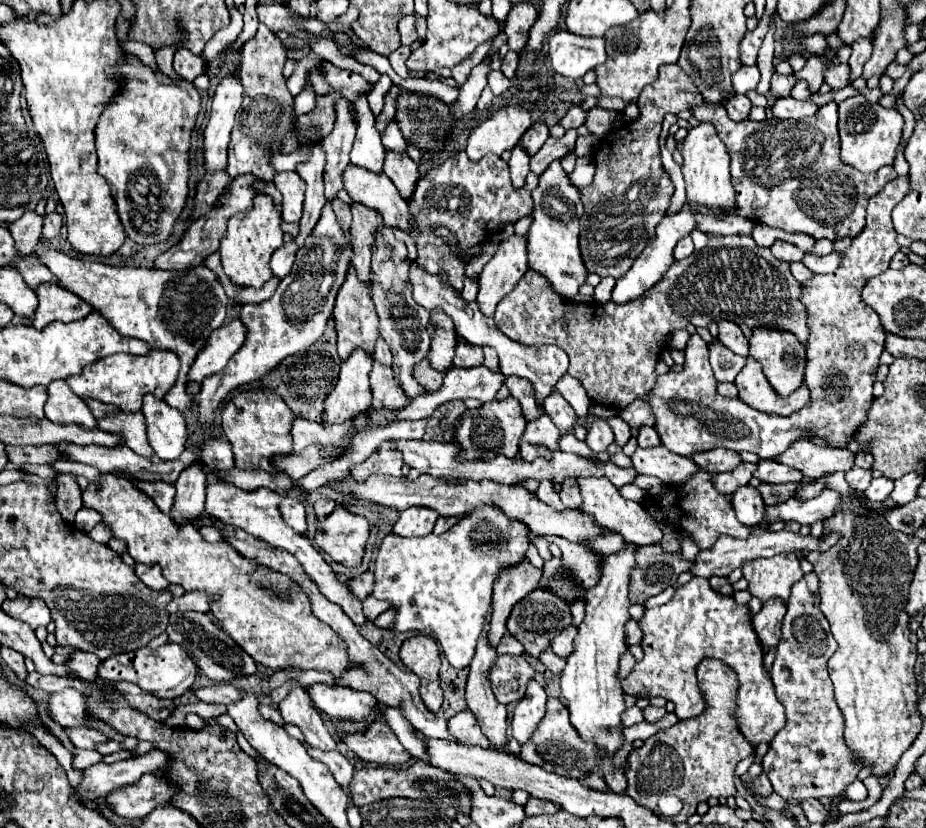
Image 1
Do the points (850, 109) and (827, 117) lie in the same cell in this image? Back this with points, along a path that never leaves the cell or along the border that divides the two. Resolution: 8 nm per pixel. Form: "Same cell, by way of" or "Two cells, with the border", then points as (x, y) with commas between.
Two cells, with the border (837, 105), (841, 158), (846, 165), (851, 165), (856, 169)

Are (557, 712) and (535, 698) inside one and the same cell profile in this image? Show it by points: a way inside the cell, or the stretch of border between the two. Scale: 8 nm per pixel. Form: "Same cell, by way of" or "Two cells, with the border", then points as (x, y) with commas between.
Two cells, with the border (521, 746), (524, 746), (524, 743), (530, 740), (540, 721), (544, 718), (547, 700), (549, 699)

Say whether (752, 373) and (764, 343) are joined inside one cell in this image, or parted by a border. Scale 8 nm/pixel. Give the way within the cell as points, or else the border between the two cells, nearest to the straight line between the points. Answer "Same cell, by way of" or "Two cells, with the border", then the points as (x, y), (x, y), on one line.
Two cells, with the border (749, 356), (760, 363), (766, 379), (768, 379), (774, 391), (780, 397), (786, 398), (802, 386)

